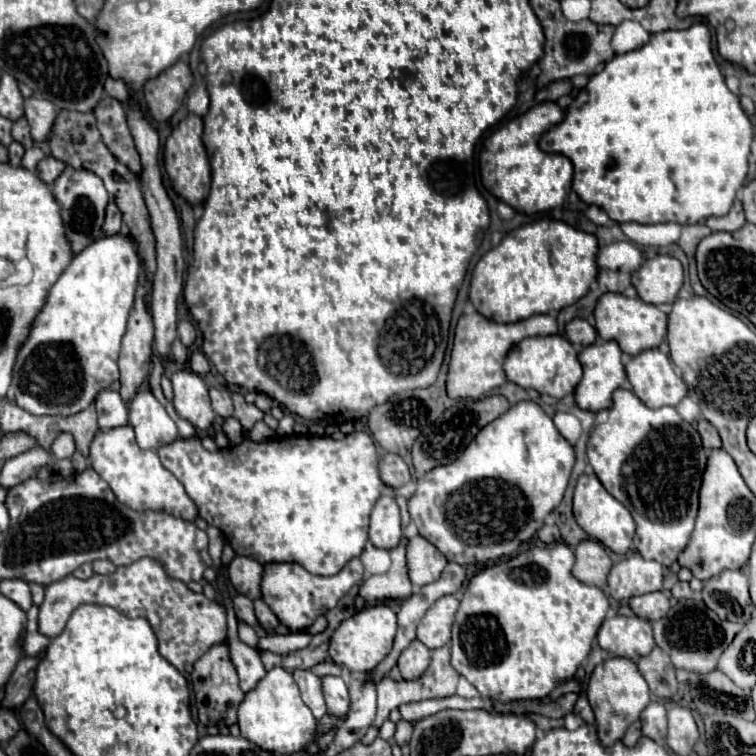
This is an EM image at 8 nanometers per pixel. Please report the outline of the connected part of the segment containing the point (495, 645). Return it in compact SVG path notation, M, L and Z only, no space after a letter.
M552 544L552 546L544 546L544 548L530 548L510 560L504 560L504 562L496 562L488 568L484 568L480 574L476 574L464 588L464 596L460 600L460 608L456 612L456 620L454 620L454 626L452 626L452 644L450 644L450 662L454 666L456 672L460 672L484 698L490 698L494 702L514 702L514 700L534 700L534 698L546 698L560 682L566 682L570 680L580 662L590 654L590 646L592 646L592 640L596 638L596 632L602 624L602 620L606 618L608 610L610 610L610 602L608 602L608 596L596 588L596 586L588 586L588 584L582 584L580 580L576 580L572 576L572 564L574 564L574 552L566 546L566 544Z

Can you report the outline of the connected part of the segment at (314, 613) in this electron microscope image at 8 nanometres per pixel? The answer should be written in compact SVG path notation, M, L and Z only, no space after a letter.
M352 558L338 574L334 576L314 576L306 572L300 564L266 564L262 574L262 600L270 606L270 610L278 616L280 624L290 628L292 632L304 632L312 626L318 616L324 616L332 610L338 600L354 586L364 580L364 566L360 558Z

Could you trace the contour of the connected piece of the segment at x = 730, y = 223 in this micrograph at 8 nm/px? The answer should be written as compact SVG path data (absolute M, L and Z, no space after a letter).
M734 200L734 206L726 216L710 216L706 220L706 226L710 230L724 230L724 232L734 232L744 224L744 212L742 212L742 202Z

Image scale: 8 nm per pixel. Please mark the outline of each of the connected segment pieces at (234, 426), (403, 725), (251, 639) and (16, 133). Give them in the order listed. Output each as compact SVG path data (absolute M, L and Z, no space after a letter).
M230 416L230 418L226 418L224 420L224 432L228 434L228 438L230 438L230 444L234 446L234 444L240 444L244 438L242 438L242 424L240 424L240 420L236 420L234 416Z
M400 720L400 722L396 724L394 740L402 746L402 744L406 744L410 738L412 738L412 722L408 722L408 720Z
M238 622L238 634L240 634L240 640L242 642L246 642L248 646L256 646L256 642L258 642L258 634L256 634L256 630L252 628L252 626L248 626L246 622Z
M20 118L20 120L14 122L12 138L14 138L16 142L20 142L24 148L32 148L32 146L34 146L34 142L32 142L32 138L30 138L30 128L28 128L26 118Z

